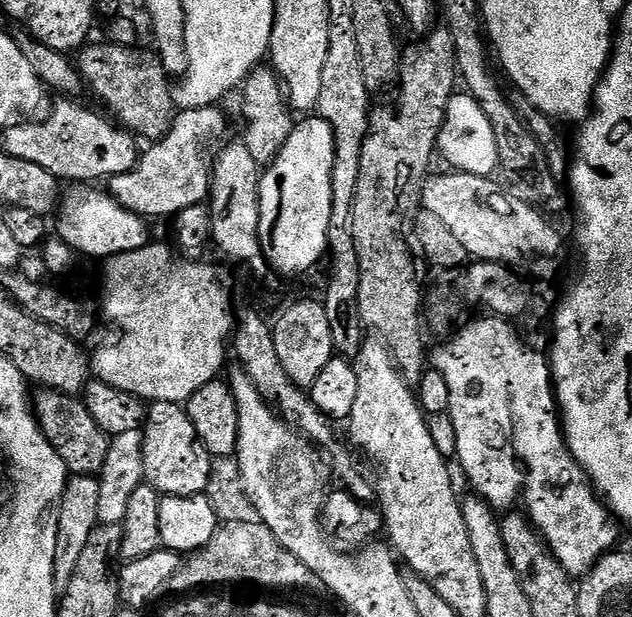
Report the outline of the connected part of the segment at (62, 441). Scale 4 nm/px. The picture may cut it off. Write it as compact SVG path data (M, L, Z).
M41 389L38 392L38 395L32 396L31 410L55 453L63 457L66 472L94 477L100 475L103 461L107 461L110 436L105 435L99 425L95 425L95 419L80 398L65 395L62 391Z

